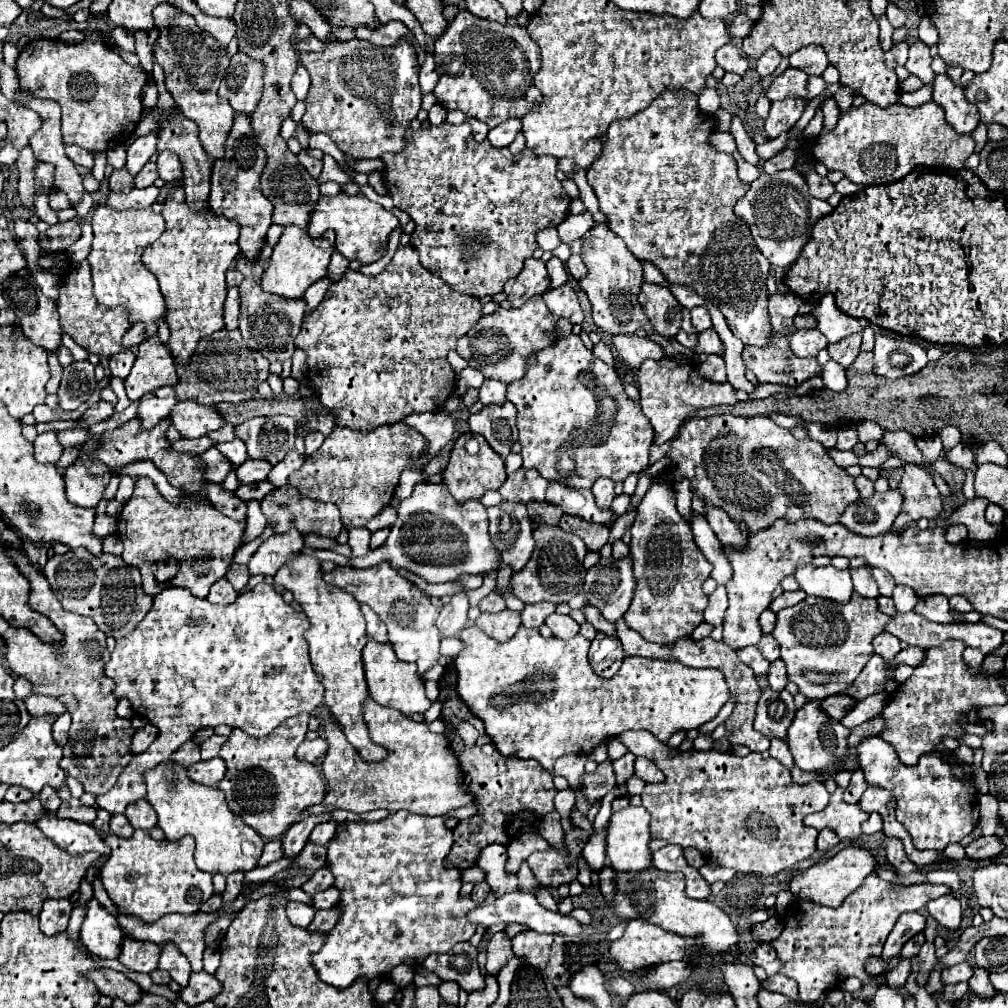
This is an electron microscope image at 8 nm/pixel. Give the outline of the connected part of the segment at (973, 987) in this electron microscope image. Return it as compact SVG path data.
M975 968L973 976L969 978L969 990L979 996L995 996L995 988L989 982L989 972L983 968Z

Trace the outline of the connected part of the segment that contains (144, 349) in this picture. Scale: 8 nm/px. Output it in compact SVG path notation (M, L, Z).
M153 336L137 346L137 360L131 374L125 378L125 390L129 400L139 400L145 392L153 392L161 386L175 386L177 380L179 376L169 350Z

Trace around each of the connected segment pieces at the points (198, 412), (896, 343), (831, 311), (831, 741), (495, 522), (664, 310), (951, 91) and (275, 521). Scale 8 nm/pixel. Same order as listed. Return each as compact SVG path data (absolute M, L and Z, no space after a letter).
M195 400L179 402L171 410L171 420L183 438L199 438L225 426L225 420L215 406L197 404Z
M879 334L875 338L873 354L875 354L873 370L887 378L901 378L915 374L929 362L925 348L921 344L909 338L889 334Z
M825 294L813 308L811 312L817 320L817 328L827 336L827 340L833 344L833 342L839 342L841 338L845 336L851 336L861 328L859 320L857 318L851 318L847 316L845 312L841 312L835 304L835 296L833 294Z
M807 700L795 714L793 724L789 726L787 732L787 744L789 744L789 752L795 758L795 764L801 770L819 770L823 772L823 778L833 776L839 770L839 762L845 758L847 754L847 736L849 736L849 728L845 728L839 720L829 720L825 716L825 712L821 712L821 702L819 700Z
M503 500L499 506L487 508L489 534L501 554L501 566L509 564L515 572L521 570L535 546L533 526L527 516L525 504L509 504Z
M643 282L639 292L639 304L645 308L647 318L661 336L675 336L681 330L683 306L667 286Z
M935 74L933 100L945 110L947 122L959 134L971 134L977 128L979 124L977 108L965 100L963 88L953 84L953 80L947 74Z
M285 484L281 488L277 488L273 494L265 496L261 500L261 510L267 516L267 520L275 526L275 532L287 532L293 528L297 528L299 532L307 534L307 532L315 532L319 536L327 536L327 538L337 538L343 522L339 518L339 508L335 504L325 504L325 502L317 502L317 500L309 500L305 496L301 496L301 492L297 492L297 488L293 488L291 484Z

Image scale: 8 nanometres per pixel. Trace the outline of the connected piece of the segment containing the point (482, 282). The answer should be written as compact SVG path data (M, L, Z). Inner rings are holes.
M443 122L441 126L411 128L405 132L405 148L397 154L383 156L383 162L393 204L415 222L411 244L419 252L421 264L441 276L457 292L475 298L501 292L505 282L521 272L523 262L531 258L537 248L535 234L549 224L561 224L569 214L571 200L555 176L555 158L537 158L527 148L513 156L509 148L495 148L489 140L479 144L467 122L459 126ZM427 236L433 236L433 244L427 242Z

